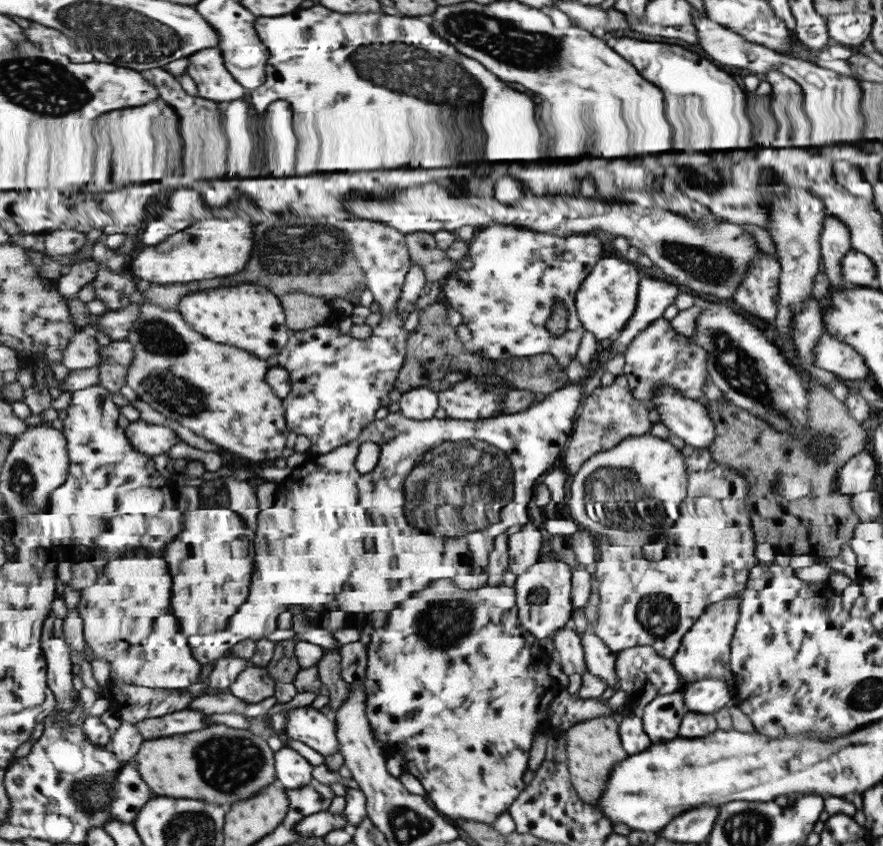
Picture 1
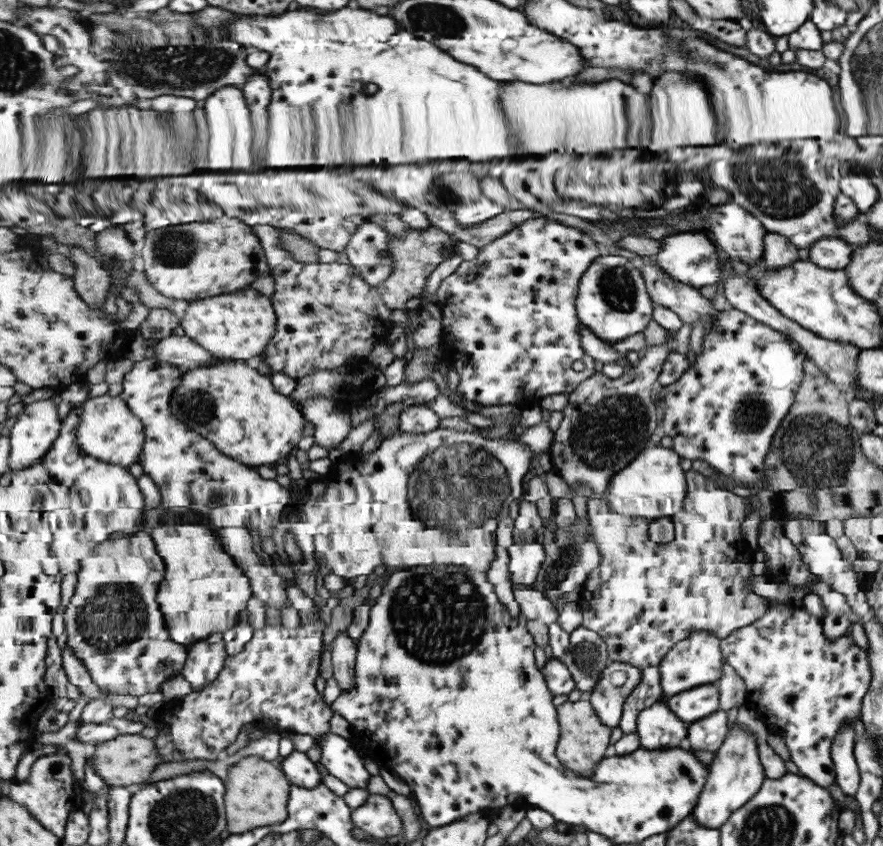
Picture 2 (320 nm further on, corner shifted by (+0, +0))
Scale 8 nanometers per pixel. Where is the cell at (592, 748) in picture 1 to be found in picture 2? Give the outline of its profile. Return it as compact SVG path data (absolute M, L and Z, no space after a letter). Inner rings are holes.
M588 697L577 702L568 702L558 706L560 716L560 744L557 756L566 767L579 775L593 776L600 762L605 758L605 752L611 742L611 728L601 723L601 718L594 710Z

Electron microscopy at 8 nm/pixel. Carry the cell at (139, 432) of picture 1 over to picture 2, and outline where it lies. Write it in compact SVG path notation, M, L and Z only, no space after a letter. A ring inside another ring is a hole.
M107 394L87 399L82 406L80 423L77 427L77 442L87 455L103 462L124 467L139 462L145 448L145 423L131 410L121 396Z

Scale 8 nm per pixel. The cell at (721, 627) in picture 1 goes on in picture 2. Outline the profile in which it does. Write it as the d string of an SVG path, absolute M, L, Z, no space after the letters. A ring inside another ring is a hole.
M697 630L689 634L685 641L675 643L656 667L659 672L663 699L669 699L674 694L694 689L697 686L715 684L721 676L723 664L725 662L721 657L719 639L706 630Z

